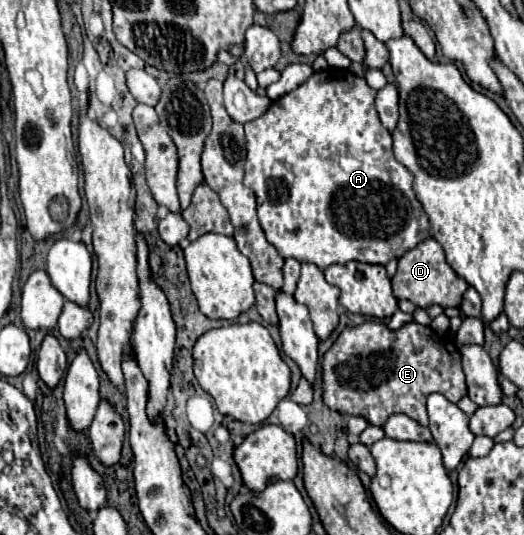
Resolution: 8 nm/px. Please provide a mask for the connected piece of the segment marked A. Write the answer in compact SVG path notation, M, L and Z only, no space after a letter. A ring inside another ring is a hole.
M328 67L324 71L316 71L310 75L310 79L306 83L302 83L298 89L282 95L280 99L276 99L264 115L260 115L254 121L248 121L244 125L246 129L246 175L244 175L244 185L248 189L254 191L256 201L258 201L258 219L260 225L266 233L266 239L278 249L278 253L288 259L298 259L300 263L314 263L318 269L326 269L334 263L348 263L348 261L364 261L364 263L378 263L378 265L386 265L390 259L398 259L400 255L404 255L408 249L416 247L420 241L424 241L424 237L430 235L430 223L428 217L420 205L420 201L416 199L416 193L412 189L412 173L396 161L394 153L392 153L392 135L390 131L380 123L378 113L374 109L374 99L376 99L376 91L372 87L368 87L368 83L364 81L364 77L354 75L348 69L334 69Z

